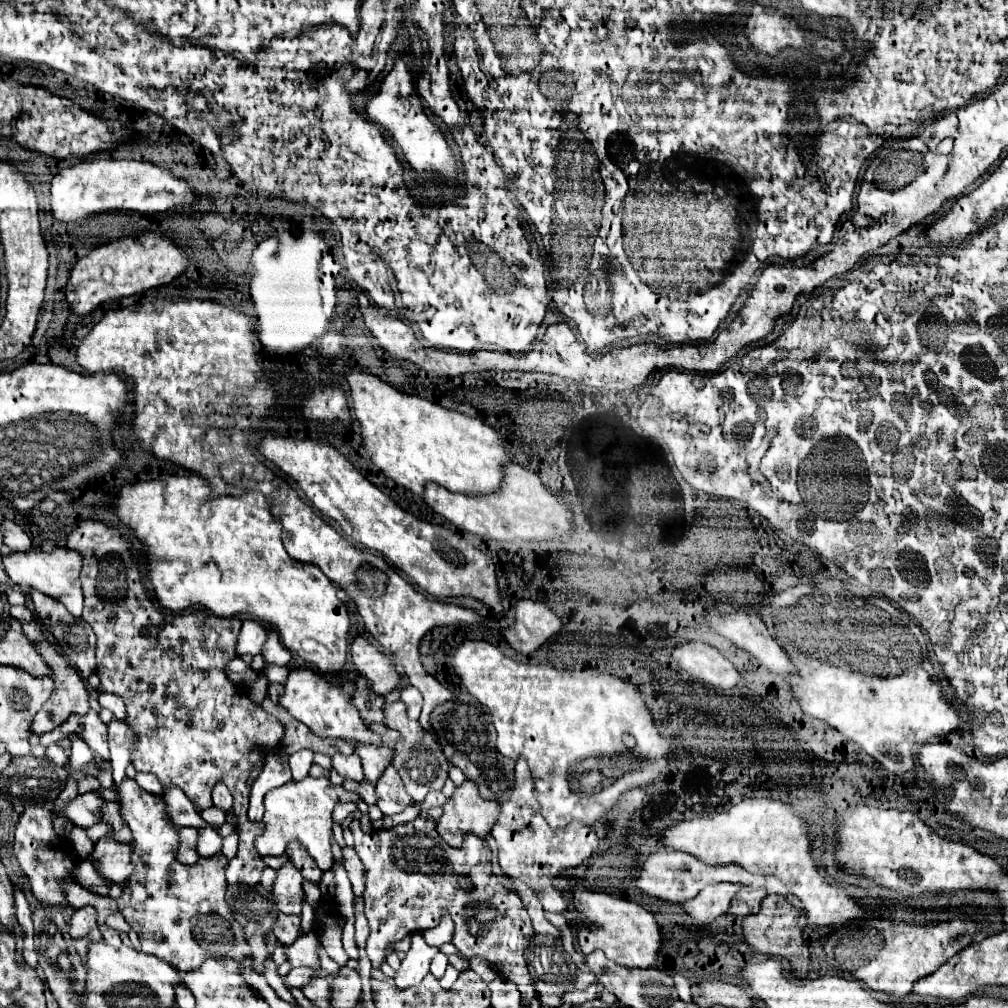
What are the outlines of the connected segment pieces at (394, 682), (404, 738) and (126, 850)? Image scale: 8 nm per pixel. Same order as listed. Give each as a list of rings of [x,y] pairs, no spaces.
[[[356,637],[352,641],[350,655],[352,655],[352,663],[354,663],[356,671],[370,681],[372,689],[378,695],[388,695],[394,691],[388,687],[400,687],[402,675],[396,671],[392,659],[388,655],[384,655],[366,637]]]
[[[402,701],[396,703],[386,703],[384,707],[386,713],[386,725],[392,729],[392,721],[402,721],[400,727],[400,739],[396,743],[396,753],[392,759],[392,765],[398,769],[398,773],[402,775],[402,781],[406,785],[406,791],[410,793],[410,797],[416,803],[422,803],[424,797],[428,795],[428,791],[440,791],[444,787],[444,781],[448,779],[448,761],[440,749],[440,745],[436,743],[436,739],[428,739],[426,733],[422,733],[422,727],[416,719],[410,719],[406,713],[406,705]]]
[[[114,837],[96,841],[92,859],[100,859],[100,875],[112,883],[124,883],[136,869],[132,863],[132,845],[120,843]]]

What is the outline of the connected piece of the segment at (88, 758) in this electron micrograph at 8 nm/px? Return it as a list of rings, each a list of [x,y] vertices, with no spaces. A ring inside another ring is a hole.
[[[72,741],[72,755],[70,755],[70,761],[68,761],[70,771],[82,775],[84,767],[88,763],[92,763],[92,751],[90,751],[90,747],[84,741]]]

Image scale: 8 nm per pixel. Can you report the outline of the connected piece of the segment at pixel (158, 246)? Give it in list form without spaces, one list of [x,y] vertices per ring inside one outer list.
[[[146,233],[140,239],[122,239],[94,249],[76,261],[66,285],[66,301],[76,315],[90,315],[100,303],[116,297],[142,293],[146,289],[170,283],[186,269],[186,257],[160,233]]]

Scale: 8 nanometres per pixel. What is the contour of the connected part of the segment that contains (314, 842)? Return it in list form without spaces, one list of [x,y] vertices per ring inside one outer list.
[[[306,777],[302,781],[290,781],[278,789],[272,789],[264,797],[264,823],[266,829],[258,836],[254,845],[260,855],[284,855],[290,841],[300,841],[308,855],[316,859],[316,865],[326,871],[334,865],[330,839],[332,839],[332,811],[338,803],[358,803],[362,797],[358,793],[346,791],[344,787],[334,787],[328,777]]]

